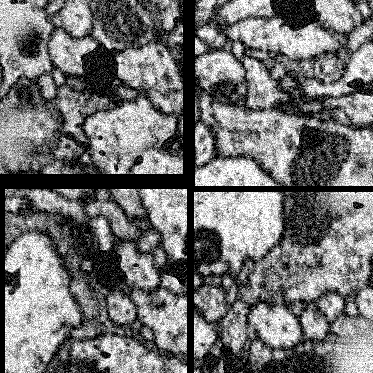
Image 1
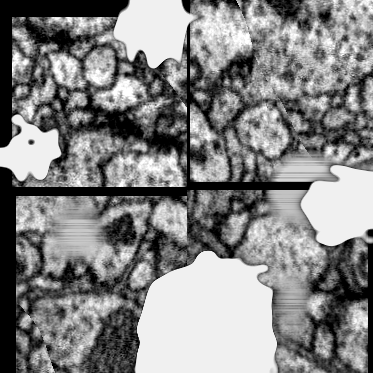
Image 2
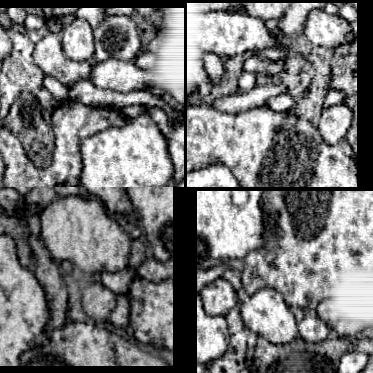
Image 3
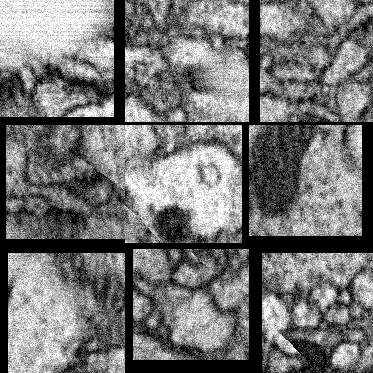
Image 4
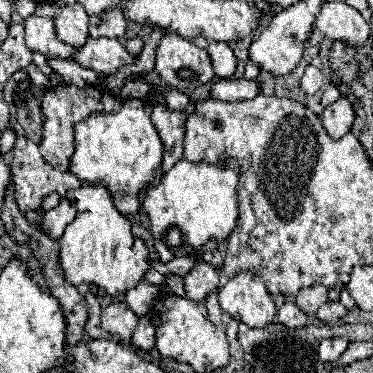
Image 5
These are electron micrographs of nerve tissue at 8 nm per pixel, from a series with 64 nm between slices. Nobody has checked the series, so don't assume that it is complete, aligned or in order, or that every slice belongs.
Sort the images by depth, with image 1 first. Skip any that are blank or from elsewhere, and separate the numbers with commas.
1, 4, 3, 5, 2

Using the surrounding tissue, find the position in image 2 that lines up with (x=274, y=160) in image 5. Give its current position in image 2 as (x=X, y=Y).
(x=105, y=353)

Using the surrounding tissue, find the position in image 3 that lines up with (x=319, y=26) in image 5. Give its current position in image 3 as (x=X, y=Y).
(x=312, y=38)

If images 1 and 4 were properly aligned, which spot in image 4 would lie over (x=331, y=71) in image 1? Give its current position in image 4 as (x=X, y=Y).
(x=321, y=58)

